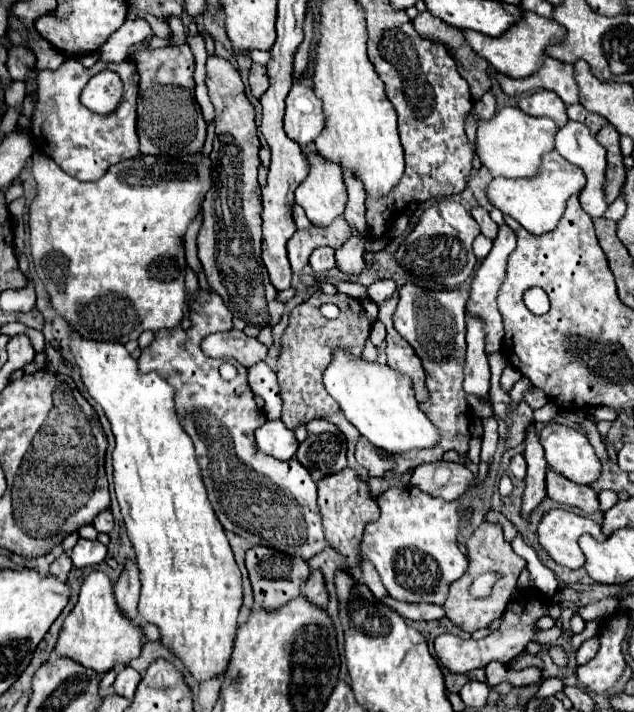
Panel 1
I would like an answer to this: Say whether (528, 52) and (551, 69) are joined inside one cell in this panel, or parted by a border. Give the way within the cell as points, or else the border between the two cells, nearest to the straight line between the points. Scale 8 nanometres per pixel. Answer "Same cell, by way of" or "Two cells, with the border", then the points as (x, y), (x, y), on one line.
Two cells, with the border (498, 73), (505, 75), (505, 77), (510, 77), (511, 79), (530, 77), (530, 74), (533, 74), (543, 64), (542, 56), (543, 53), (545, 53)

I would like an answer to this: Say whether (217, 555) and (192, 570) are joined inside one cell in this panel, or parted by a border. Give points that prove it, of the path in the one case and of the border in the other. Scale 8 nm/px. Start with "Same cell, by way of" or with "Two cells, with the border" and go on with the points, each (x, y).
Same cell, by way of (219, 554), (213, 579)

